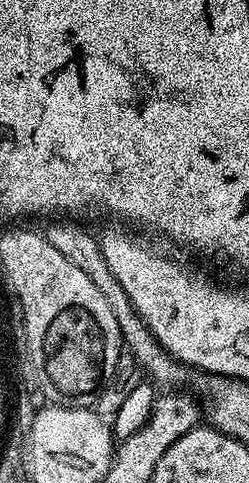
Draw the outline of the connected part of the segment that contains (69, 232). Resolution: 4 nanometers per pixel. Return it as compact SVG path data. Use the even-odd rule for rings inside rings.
M51 220L45 229L43 229L44 238L70 260L77 268L81 268L81 272L85 272L85 276L89 276L89 280L93 280L93 284L97 284L97 289L101 291L101 296L105 296L105 301L109 304L109 308L113 308L113 316L117 316L117 328L123 337L123 346L135 357L139 363L142 373L147 374L155 382L160 382L163 388L183 388L187 381L190 380L192 371L183 363L176 360L171 354L163 349L162 344L153 336L153 332L141 320L141 316L133 308L133 304L129 300L129 296L125 296L125 288L121 288L121 284L117 280L117 276L113 276L113 272L109 272L109 264L106 264L104 254L100 250L99 241L96 235L91 235L87 231L79 228L78 223L71 220Z

